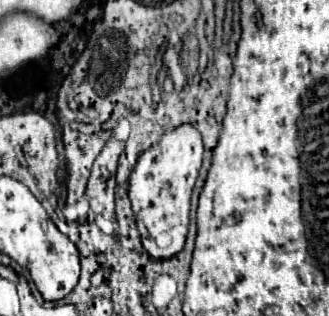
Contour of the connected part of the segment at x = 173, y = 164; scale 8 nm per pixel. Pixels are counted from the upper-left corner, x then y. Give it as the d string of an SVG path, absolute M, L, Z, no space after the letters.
M190 123L166 131L156 145L146 149L130 173L128 197L142 247L154 259L170 259L184 249L190 223L190 195L202 167L204 145L200 133Z

